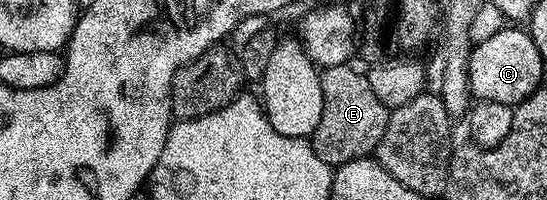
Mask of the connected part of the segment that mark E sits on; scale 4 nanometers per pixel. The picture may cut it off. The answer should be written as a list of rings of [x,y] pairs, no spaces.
[[[350,64],[327,66],[321,71],[324,108],[320,112],[320,124],[316,124],[312,135],[312,145],[316,156],[320,156],[320,160],[327,162],[331,168],[343,166],[357,158],[371,157],[377,151],[380,136],[384,136],[384,128],[388,128],[390,119],[390,110],[384,104],[380,104],[376,92],[372,92],[372,84],[368,84],[366,74],[353,70],[352,67]]]

